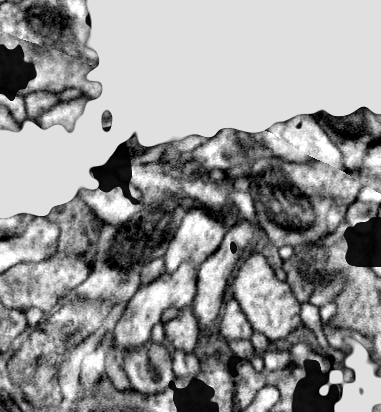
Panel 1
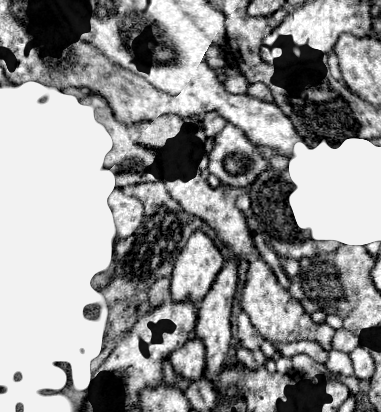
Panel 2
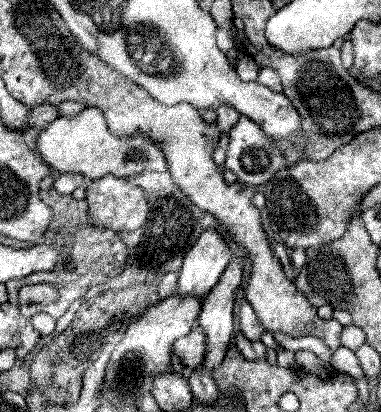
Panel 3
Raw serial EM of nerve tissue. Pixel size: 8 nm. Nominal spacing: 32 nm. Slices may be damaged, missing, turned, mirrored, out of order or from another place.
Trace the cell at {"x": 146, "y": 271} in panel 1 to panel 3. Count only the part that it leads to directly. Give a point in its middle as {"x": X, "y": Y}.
{"x": 167, "y": 286}

